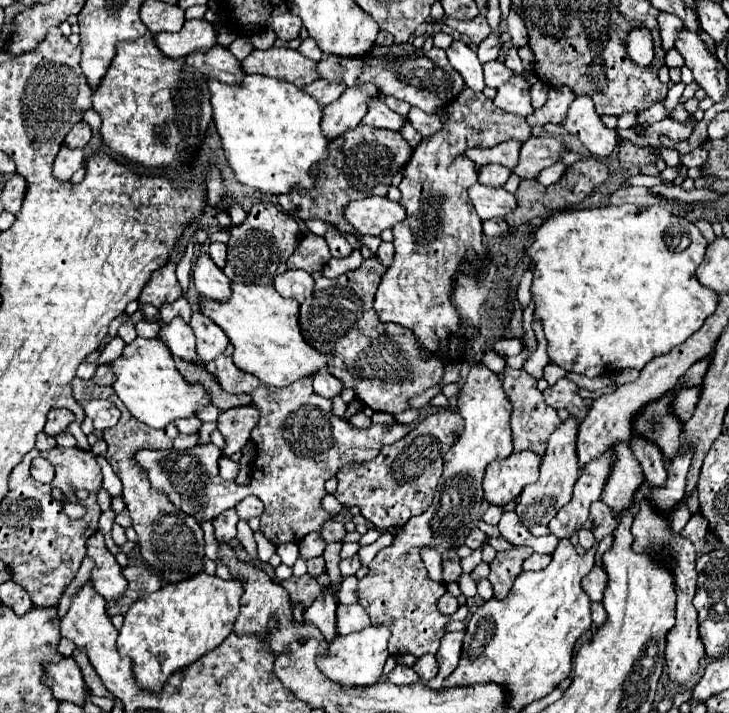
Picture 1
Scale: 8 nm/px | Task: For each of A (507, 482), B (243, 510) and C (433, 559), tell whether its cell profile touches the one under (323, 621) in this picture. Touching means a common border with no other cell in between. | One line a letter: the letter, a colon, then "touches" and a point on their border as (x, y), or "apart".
A: apart
B: apart
C: apart

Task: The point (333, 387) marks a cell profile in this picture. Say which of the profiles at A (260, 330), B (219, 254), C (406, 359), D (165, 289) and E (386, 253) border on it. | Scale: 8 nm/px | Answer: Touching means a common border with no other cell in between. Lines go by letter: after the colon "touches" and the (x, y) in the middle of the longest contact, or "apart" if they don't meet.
A: touches (316, 370)
B: apart
C: touches (334, 376)
D: apart
E: apart

